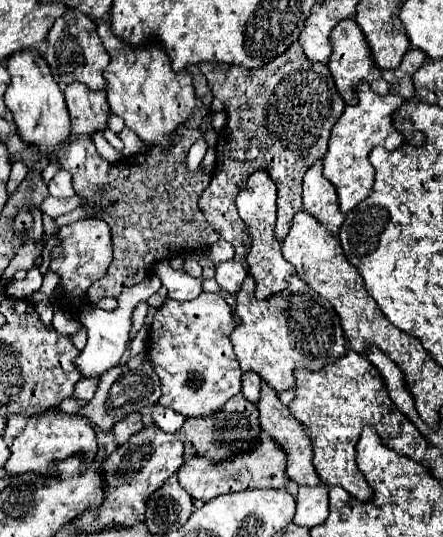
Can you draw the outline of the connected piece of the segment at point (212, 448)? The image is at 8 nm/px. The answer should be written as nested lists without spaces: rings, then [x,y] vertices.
[[[238,393],[222,407],[222,411],[216,411],[216,415],[212,417],[188,417],[182,425],[182,435],[192,443],[196,455],[206,457],[212,463],[234,459],[236,455],[252,451],[260,441],[260,421],[256,405],[246,401],[242,393]]]

